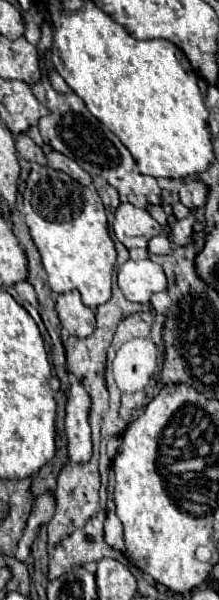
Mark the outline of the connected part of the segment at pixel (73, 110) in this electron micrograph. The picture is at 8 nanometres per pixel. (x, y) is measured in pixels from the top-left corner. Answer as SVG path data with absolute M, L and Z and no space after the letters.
M41 77L39 83L33 85L33 93L35 97L49 107L49 117L39 121L39 131L45 143L49 143L55 151L67 155L69 159L75 157L75 161L91 175L101 175L109 181L111 187L117 189L121 201L127 201L135 207L145 209L147 203L161 203L161 189L157 185L157 179L151 175L141 175L137 171L137 165L129 153L129 149L107 129L103 127L103 123L99 123L99 119L95 119L89 109L85 107L83 99L75 95L75 91L67 91L67 93L57 93L47 77Z

